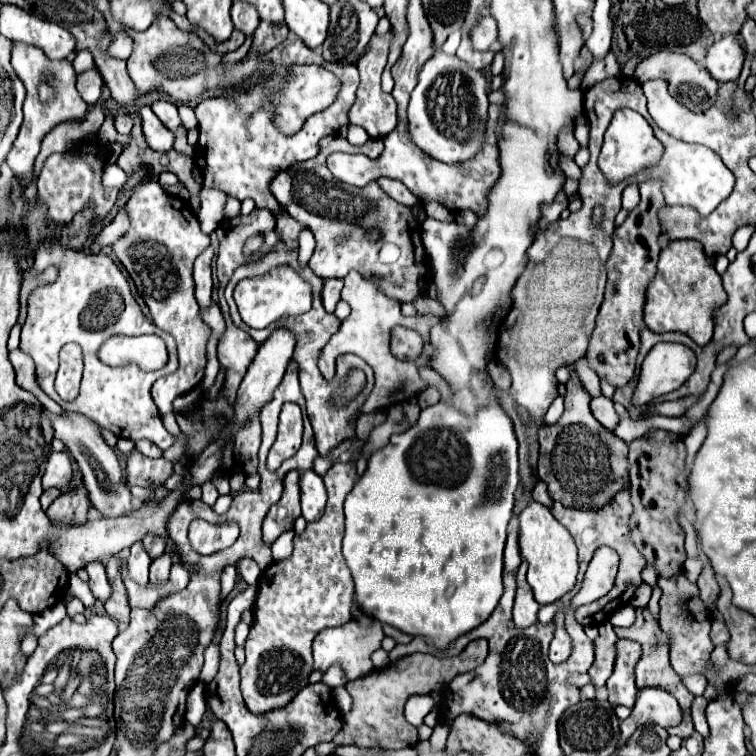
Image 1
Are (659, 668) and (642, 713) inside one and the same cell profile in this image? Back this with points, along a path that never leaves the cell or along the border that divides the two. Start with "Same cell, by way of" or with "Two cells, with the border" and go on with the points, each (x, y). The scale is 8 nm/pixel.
Two cells, with the border (640, 687), (656, 686), (664, 689), (664, 691), (668, 691), (677, 699), (683, 711), (683, 719), (678, 726), (670, 727), (667, 730)

